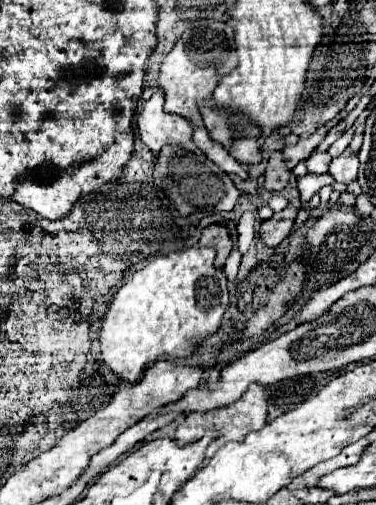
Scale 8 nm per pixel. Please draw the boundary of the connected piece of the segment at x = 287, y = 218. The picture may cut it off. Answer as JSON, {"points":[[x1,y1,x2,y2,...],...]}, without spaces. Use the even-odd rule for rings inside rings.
{"points":[[288,204,282,212,276,212,270,220,262,222,260,226,260,240,270,246,270,248,276,248,290,232,292,224,294,224,294,218,298,214,298,208,294,208,292,204]]}

